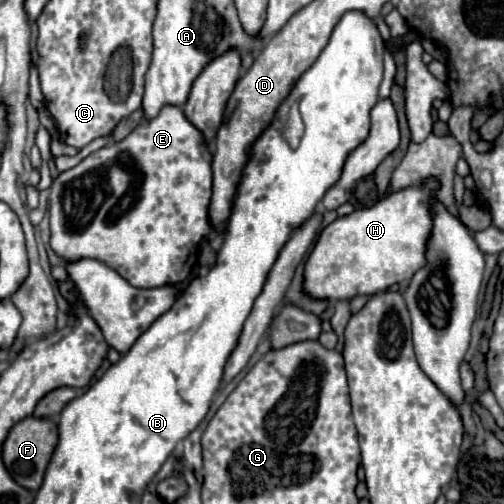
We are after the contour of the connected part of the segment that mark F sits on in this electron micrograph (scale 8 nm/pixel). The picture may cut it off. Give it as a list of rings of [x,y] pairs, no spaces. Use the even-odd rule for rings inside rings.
[[[28,416],[28,418],[20,420],[18,424],[14,424],[14,428],[10,430],[10,434],[4,442],[4,448],[2,448],[2,458],[4,458],[4,464],[6,464],[8,472],[12,474],[12,478],[20,486],[36,492],[42,484],[44,472],[46,472],[46,466],[50,462],[56,442],[58,442],[58,428],[52,420],[38,420],[36,416]]]

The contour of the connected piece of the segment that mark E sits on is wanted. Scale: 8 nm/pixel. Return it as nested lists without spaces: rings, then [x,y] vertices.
[[[164,106],[162,112],[152,118],[150,122],[144,120],[130,136],[126,136],[122,142],[112,142],[98,152],[86,156],[78,166],[58,174],[50,186],[50,248],[54,254],[64,262],[72,264],[82,258],[96,258],[106,262],[110,268],[114,268],[124,280],[128,280],[136,288],[158,288],[166,284],[178,284],[184,282],[192,266],[198,260],[198,244],[202,238],[214,238],[216,232],[212,230],[208,222],[208,204],[210,204],[210,194],[212,194],[212,154],[202,138],[202,134],[186,120],[182,108],[178,106]]]

